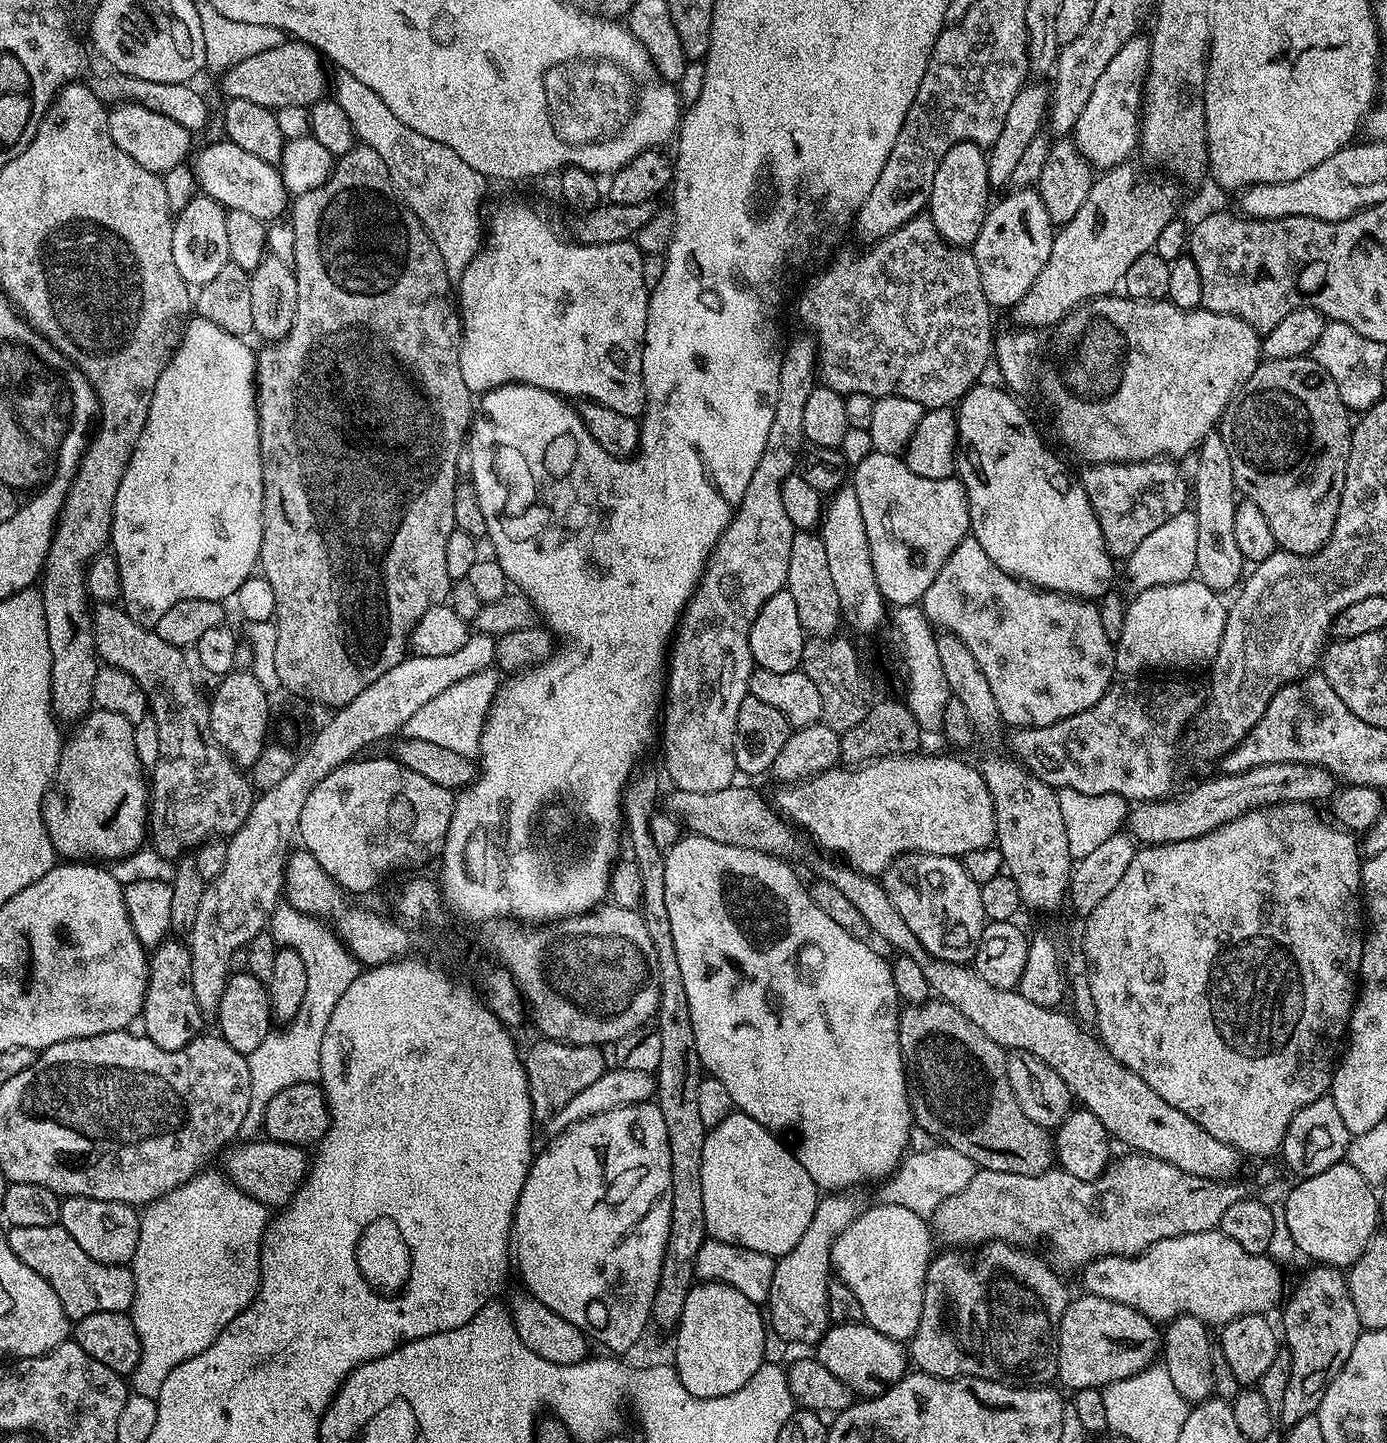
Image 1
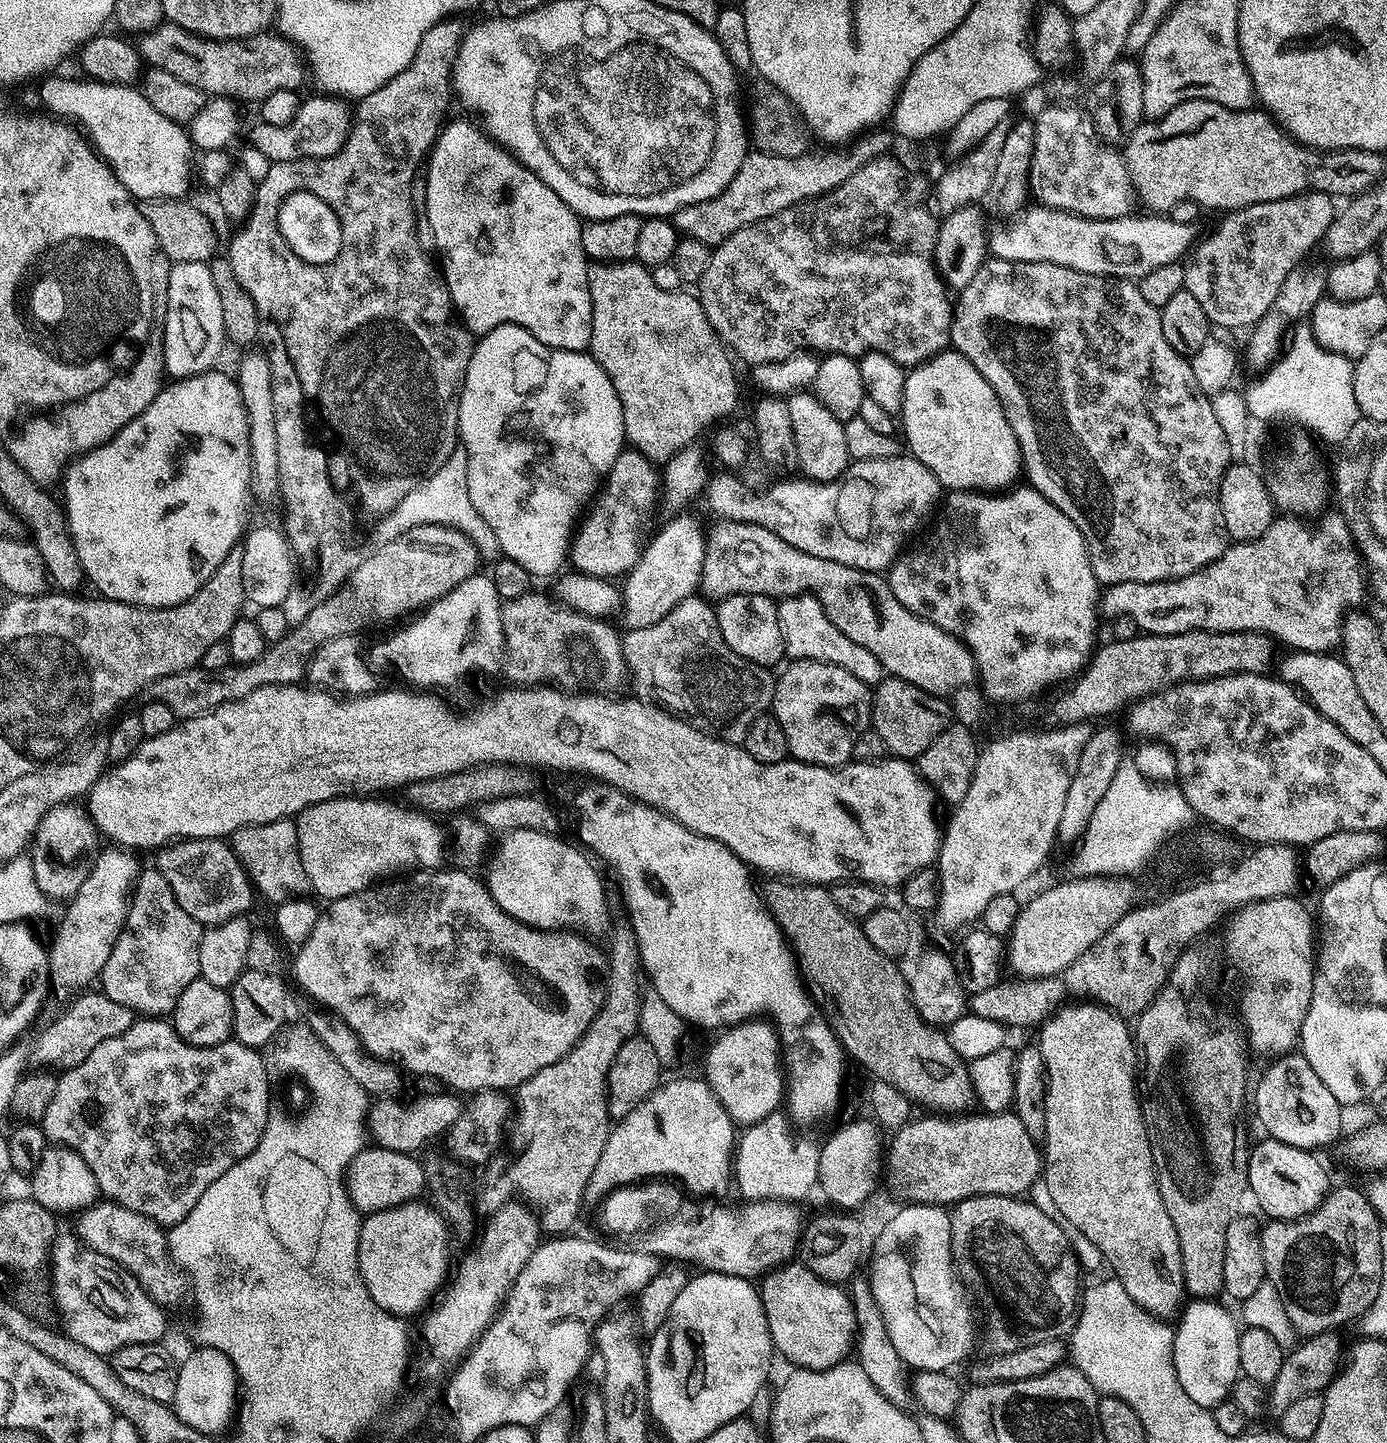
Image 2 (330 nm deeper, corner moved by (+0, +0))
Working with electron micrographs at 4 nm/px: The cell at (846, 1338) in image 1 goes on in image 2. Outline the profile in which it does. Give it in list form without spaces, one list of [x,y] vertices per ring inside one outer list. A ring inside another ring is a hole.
[[[788,1262],[777,1266],[759,1281],[760,1301],[766,1310],[766,1322],[770,1326],[770,1338],[774,1342],[777,1353],[780,1352],[792,1363],[792,1366],[809,1368],[821,1372],[832,1365],[841,1363],[842,1358],[856,1343],[856,1311],[849,1293],[842,1290],[841,1285],[829,1284],[816,1276],[814,1270],[801,1266],[796,1262]]]

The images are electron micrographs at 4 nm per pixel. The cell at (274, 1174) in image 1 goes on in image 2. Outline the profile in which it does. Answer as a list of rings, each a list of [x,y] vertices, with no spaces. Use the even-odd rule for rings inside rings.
[[[374,1146],[365,1148],[353,1160],[348,1171],[349,1192],[353,1203],[361,1213],[371,1214],[387,1208],[397,1208],[421,1199],[426,1192],[426,1168],[416,1161],[415,1155],[395,1152],[389,1148]]]

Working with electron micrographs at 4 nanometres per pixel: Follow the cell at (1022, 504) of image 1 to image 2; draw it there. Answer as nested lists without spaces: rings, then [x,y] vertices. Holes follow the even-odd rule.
[[[942,351],[905,375],[904,401],[898,416],[902,421],[902,440],[907,451],[922,462],[934,478],[938,478],[941,489],[954,492],[1004,490],[1017,483],[1016,475],[1021,475],[1022,465],[1014,430],[1010,430],[1002,402],[998,402],[998,394],[994,394],[990,382],[978,374],[976,367],[961,352]]]

